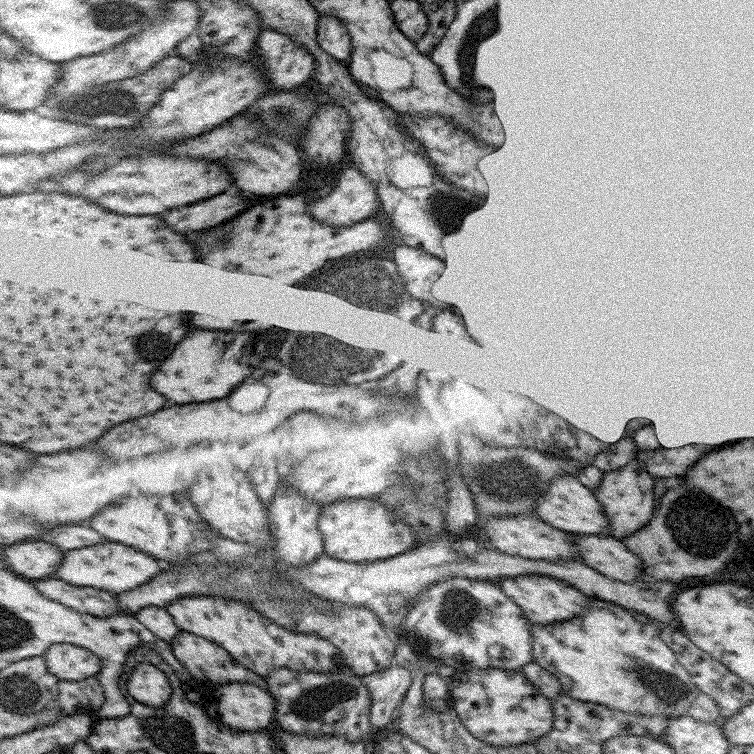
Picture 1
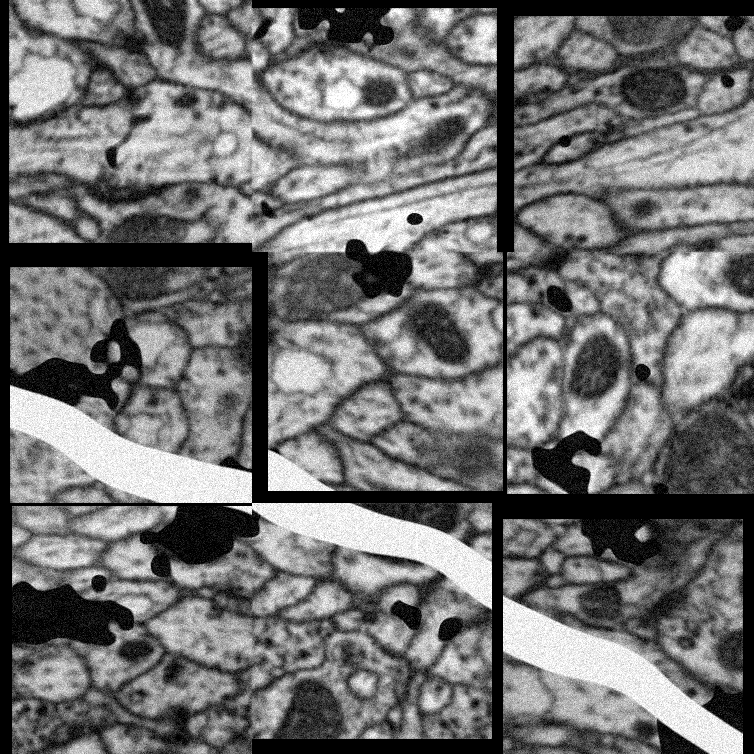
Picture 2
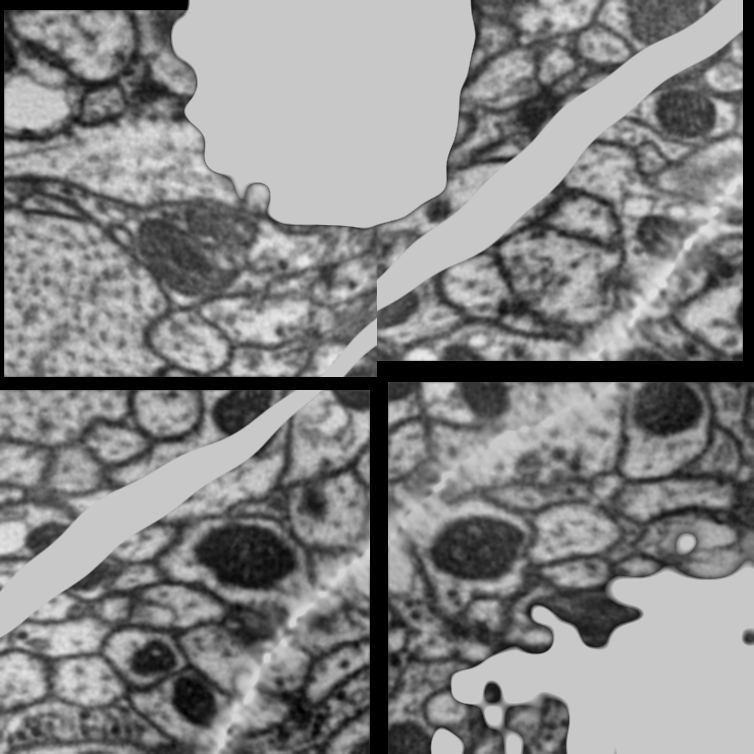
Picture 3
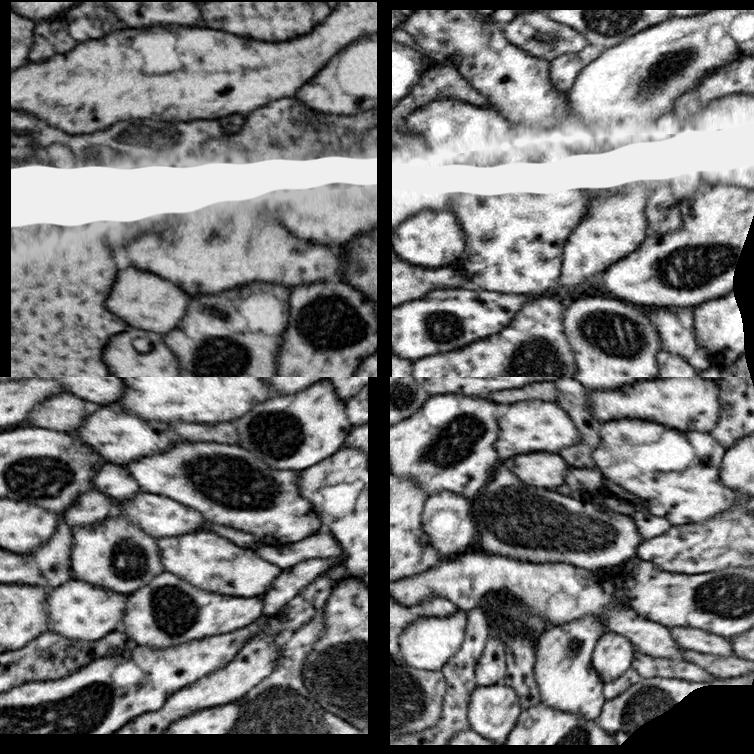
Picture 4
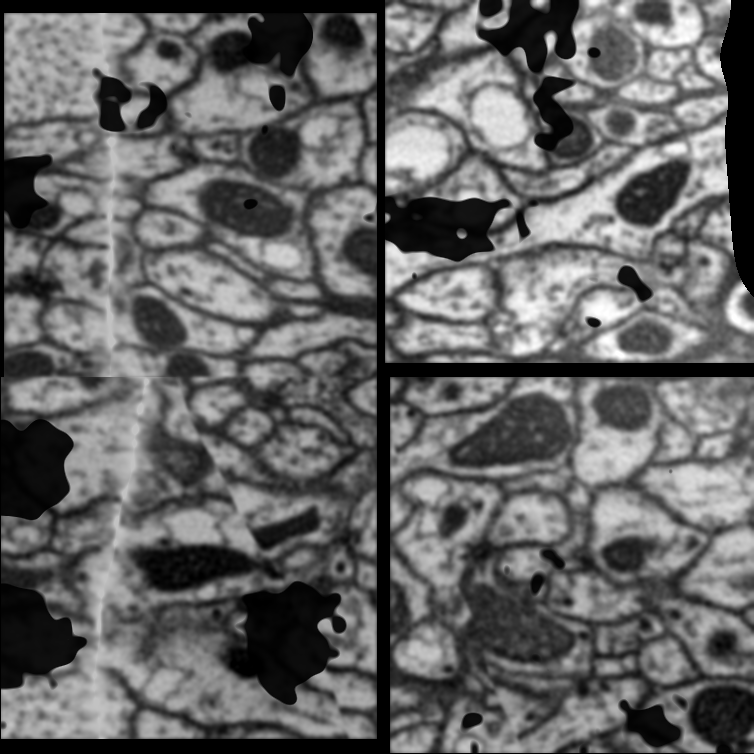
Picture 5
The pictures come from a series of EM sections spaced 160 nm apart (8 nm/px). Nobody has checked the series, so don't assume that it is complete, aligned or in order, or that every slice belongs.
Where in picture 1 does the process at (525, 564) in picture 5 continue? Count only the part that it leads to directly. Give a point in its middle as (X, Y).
(544, 600)

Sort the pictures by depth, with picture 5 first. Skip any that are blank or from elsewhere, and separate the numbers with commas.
5, 4, 3, 2, 1

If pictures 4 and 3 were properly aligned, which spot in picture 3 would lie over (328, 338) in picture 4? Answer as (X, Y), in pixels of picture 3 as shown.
(360, 398)

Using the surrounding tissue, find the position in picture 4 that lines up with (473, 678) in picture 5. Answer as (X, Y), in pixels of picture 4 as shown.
(500, 544)

